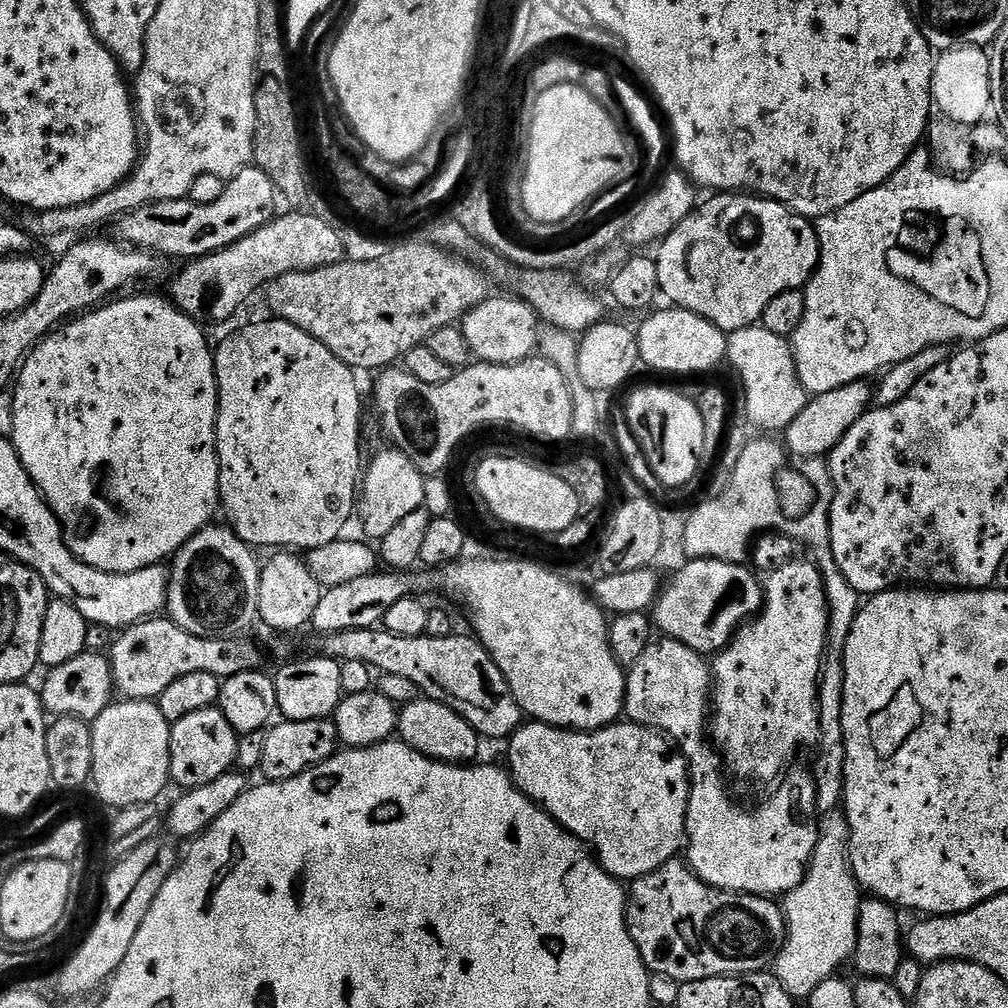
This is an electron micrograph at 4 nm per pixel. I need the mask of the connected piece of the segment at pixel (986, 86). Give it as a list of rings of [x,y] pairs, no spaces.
[[[968,45],[952,48],[941,53],[936,60],[935,72],[932,75],[932,97],[937,111],[956,124],[972,127],[983,123],[991,111],[992,87],[991,55],[979,45]]]

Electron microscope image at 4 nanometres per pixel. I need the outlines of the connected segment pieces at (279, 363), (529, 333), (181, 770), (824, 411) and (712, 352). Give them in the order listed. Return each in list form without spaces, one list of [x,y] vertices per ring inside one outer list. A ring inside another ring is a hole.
[[[267,318],[268,320],[260,320],[257,324],[248,324],[245,328],[240,328],[237,332],[232,332],[219,345],[214,348],[216,358],[216,381],[218,382],[218,418],[216,419],[216,453],[218,454],[218,466],[220,467],[220,502],[222,505],[223,515],[228,515],[227,523],[230,525],[236,537],[248,545],[253,550],[261,550],[260,548],[272,548],[271,550],[300,550],[296,548],[304,548],[303,550],[311,550],[318,546],[326,546],[330,542],[341,539],[345,535],[344,527],[348,524],[348,519],[352,516],[352,511],[358,508],[358,485],[362,480],[362,460],[360,464],[360,388],[356,385],[357,373],[348,365],[343,364],[341,360],[334,354],[330,354],[330,350],[326,350],[326,346],[322,342],[318,342],[318,338],[314,338],[310,334],[306,334],[306,330],[298,330],[298,326],[294,326],[285,320],[275,318]]]
[[[511,295],[495,296],[483,300],[462,318],[462,331],[469,353],[486,364],[517,364],[519,360],[529,359],[537,351],[542,336],[540,317],[524,300]]]
[[[213,706],[206,710],[197,710],[194,714],[186,714],[174,725],[170,734],[170,770],[171,783],[177,784],[180,790],[206,786],[206,782],[214,782],[214,778],[222,778],[233,771],[238,750],[238,733],[230,722],[226,722],[226,714],[220,712],[219,707]]]
[[[867,379],[855,380],[846,386],[838,386],[838,390],[826,390],[826,394],[818,394],[809,399],[794,422],[790,422],[783,433],[782,440],[787,451],[798,458],[824,458],[831,453],[834,446],[869,411],[874,404],[874,388]],[[869,384],[869,385],[868,385]],[[784,437],[784,438],[783,438]]]
[[[664,306],[661,312],[655,312],[643,317],[636,332],[643,367],[656,372],[708,372],[725,363],[728,337],[718,326],[685,308]]]

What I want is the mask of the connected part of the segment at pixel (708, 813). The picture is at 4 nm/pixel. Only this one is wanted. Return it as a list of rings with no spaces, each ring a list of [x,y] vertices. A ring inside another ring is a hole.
[[[667,638],[659,639],[653,639],[642,656],[627,669],[624,712],[631,723],[655,728],[675,741],[680,755],[688,761],[688,781],[692,783],[692,789],[688,799],[684,831],[686,863],[695,876],[715,888],[745,892],[751,896],[783,897],[802,883],[808,872],[808,863],[814,846],[818,846],[820,820],[816,807],[815,775],[809,769],[807,772],[804,768],[793,767],[775,785],[776,793],[761,808],[751,812],[750,809],[735,804],[727,786],[724,785],[726,772],[722,767],[720,753],[716,751],[708,737],[710,693],[713,691],[709,661],[701,653],[690,650],[690,646],[682,646],[682,642]]]

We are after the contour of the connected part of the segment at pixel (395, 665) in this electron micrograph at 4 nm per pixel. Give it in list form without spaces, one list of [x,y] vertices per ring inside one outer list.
[[[383,627],[359,628],[358,630],[346,630],[345,632],[334,632],[323,637],[319,651],[331,660],[345,661],[357,660],[366,662],[369,668],[380,674],[399,674],[401,678],[406,678],[418,686],[418,690],[427,699],[434,702],[442,702],[442,706],[450,706],[474,726],[474,730],[485,741],[501,740],[507,741],[522,723],[522,713],[520,703],[514,698],[502,670],[490,658],[490,654],[483,648],[480,641],[471,635],[459,636],[453,634],[446,638],[434,638],[430,634],[415,636],[414,638],[402,638],[389,632],[385,632]]]

